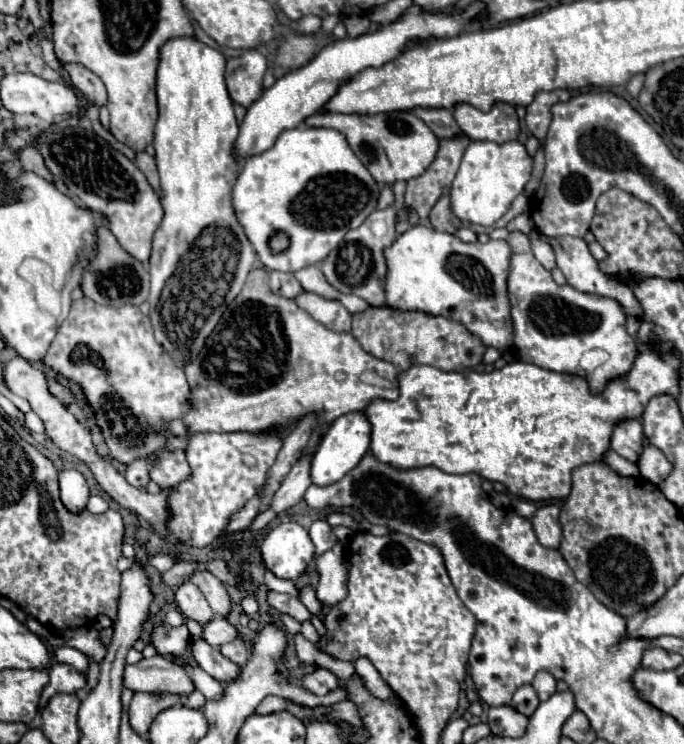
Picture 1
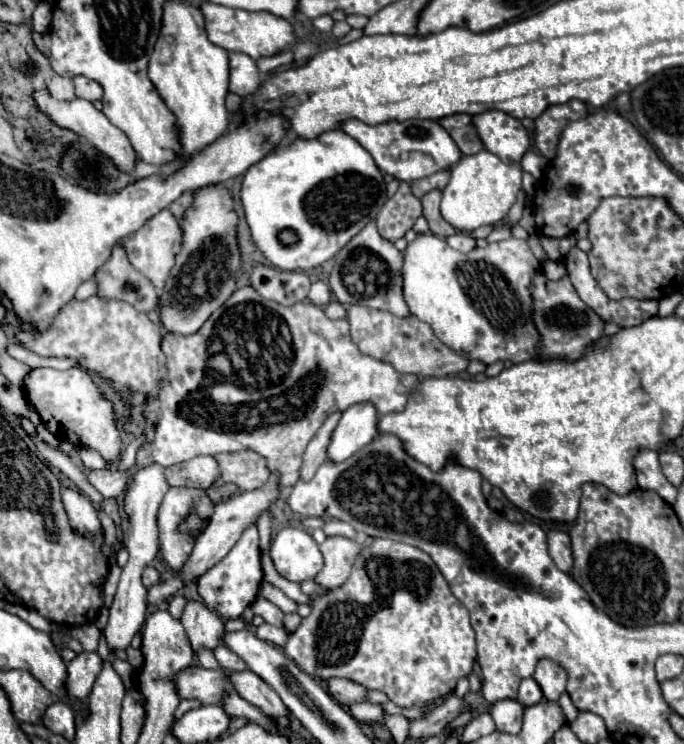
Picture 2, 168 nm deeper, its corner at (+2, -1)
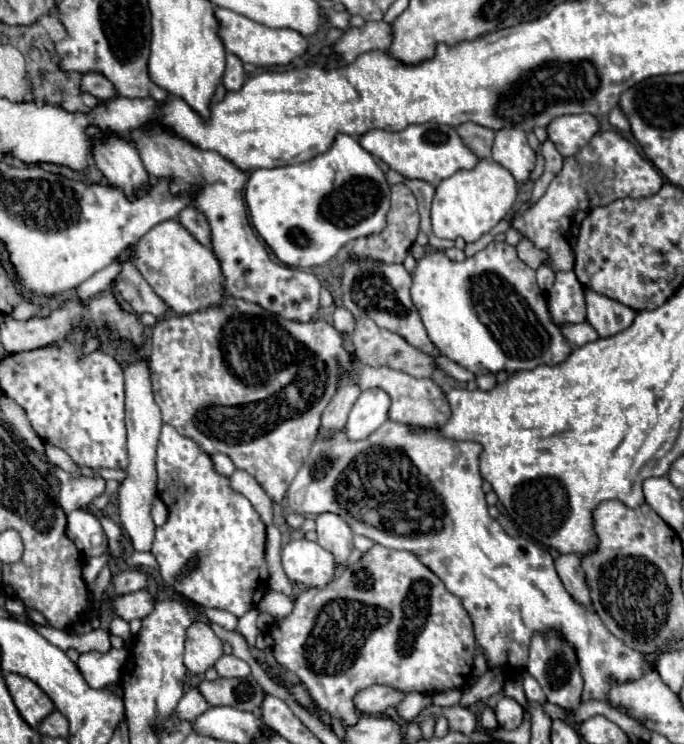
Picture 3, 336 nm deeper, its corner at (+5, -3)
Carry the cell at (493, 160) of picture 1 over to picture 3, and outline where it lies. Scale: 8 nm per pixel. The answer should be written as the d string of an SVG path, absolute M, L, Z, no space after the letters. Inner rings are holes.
M481 160L473 170L459 170L437 186L431 206L433 232L439 238L455 240L461 236L465 242L475 242L481 234L489 232L501 218L511 212L517 198L517 182L513 174L497 162Z

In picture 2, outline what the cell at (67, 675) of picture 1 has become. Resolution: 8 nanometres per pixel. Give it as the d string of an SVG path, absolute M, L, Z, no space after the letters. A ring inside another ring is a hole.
M82 652L78 654L70 664L68 664L68 680L66 680L66 690L70 696L84 700L90 692L92 686L102 670L102 658L98 652Z

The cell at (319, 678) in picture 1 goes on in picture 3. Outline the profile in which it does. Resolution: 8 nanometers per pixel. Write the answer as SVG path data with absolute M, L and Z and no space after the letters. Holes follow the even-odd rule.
M369 686L357 692L357 696L353 696L355 708L363 714L373 714L373 716L383 714L385 708L395 706L401 700L403 700L403 694L389 686Z

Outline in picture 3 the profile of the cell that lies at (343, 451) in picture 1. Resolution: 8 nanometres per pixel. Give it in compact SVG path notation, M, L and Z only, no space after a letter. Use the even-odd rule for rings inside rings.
M365 390L353 410L349 412L347 424L345 424L345 434L349 440L357 442L357 440L365 440L371 432L375 432L385 420L387 420L387 410L391 406L389 396L379 390Z

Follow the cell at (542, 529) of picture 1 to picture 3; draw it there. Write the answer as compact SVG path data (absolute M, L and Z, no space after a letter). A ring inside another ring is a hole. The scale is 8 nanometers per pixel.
M559 554L555 558L555 568L557 574L561 578L561 582L565 584L567 592L581 604L591 606L589 600L589 588L585 584L585 574L581 570L581 558L577 554Z

